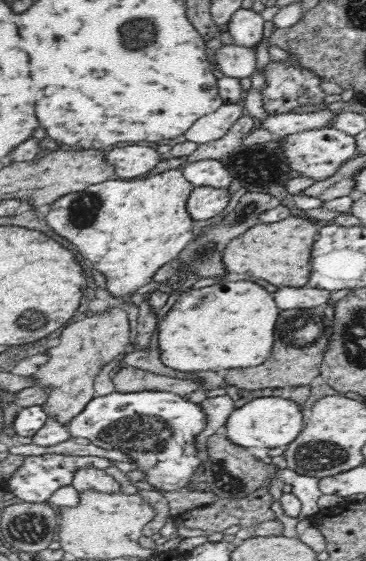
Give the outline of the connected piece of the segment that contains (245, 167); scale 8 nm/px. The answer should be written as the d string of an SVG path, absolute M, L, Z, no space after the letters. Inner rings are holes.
M281 137L266 144L256 144L256 146L241 145L227 156L220 159L228 172L235 180L238 180L247 192L266 193L278 198L284 198L288 191L284 189L284 183L290 178L299 177L300 173L291 170L283 152L281 152Z

